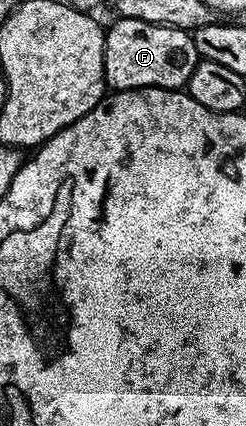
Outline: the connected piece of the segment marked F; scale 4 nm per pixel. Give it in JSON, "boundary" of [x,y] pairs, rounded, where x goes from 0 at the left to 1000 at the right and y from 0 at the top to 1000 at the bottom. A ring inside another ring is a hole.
{"boundary":[[[480,42],[467,49],[451,66],[427,68],[423,164],[431,195],[451,209],[752,209],[813,138],[776,77],[715,70],[699,61],[618,61],[618,52],[581,47]]]}

